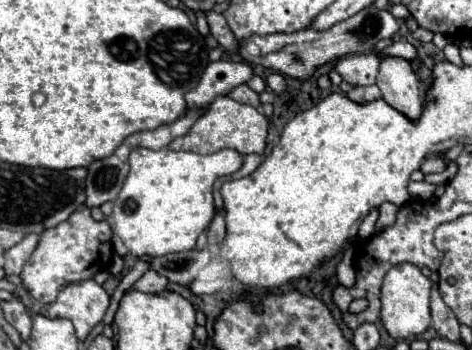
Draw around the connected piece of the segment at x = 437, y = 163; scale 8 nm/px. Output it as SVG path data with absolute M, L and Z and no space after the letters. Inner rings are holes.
M428 158L428 160L424 160L420 170L424 174L432 174L432 172L442 172L444 168L446 168L446 162L442 158Z

